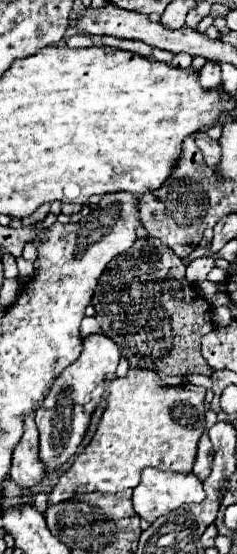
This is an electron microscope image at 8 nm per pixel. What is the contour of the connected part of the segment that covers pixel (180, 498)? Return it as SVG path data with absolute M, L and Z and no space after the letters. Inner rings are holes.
M146 467L142 471L142 481L140 485L134 489L134 511L136 515L140 515L146 521L156 521L158 517L182 507L182 505L190 505L190 503L202 503L204 501L204 489L202 483L198 481L198 477L194 473L176 473L176 471L158 471L154 467Z

